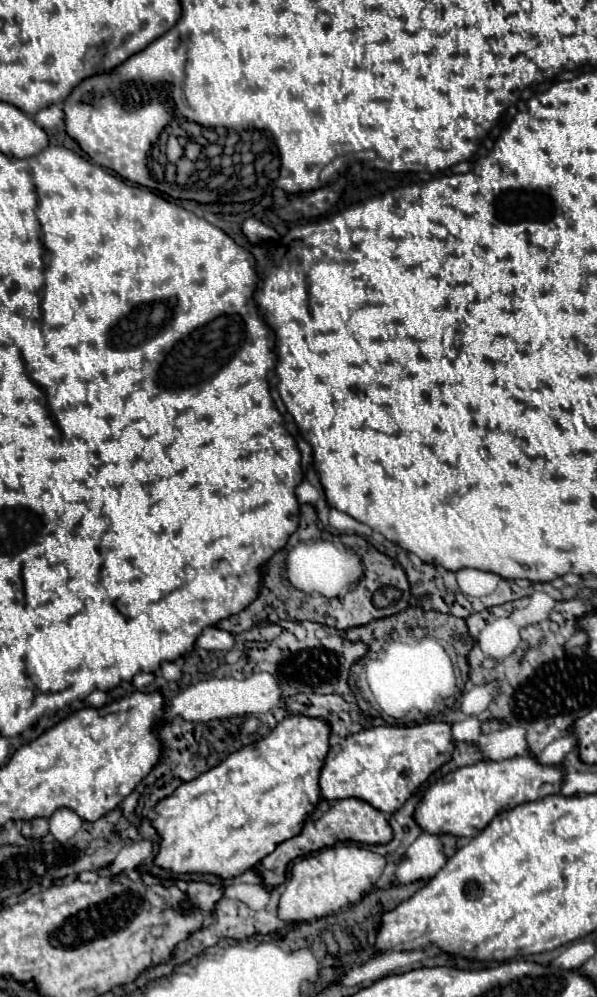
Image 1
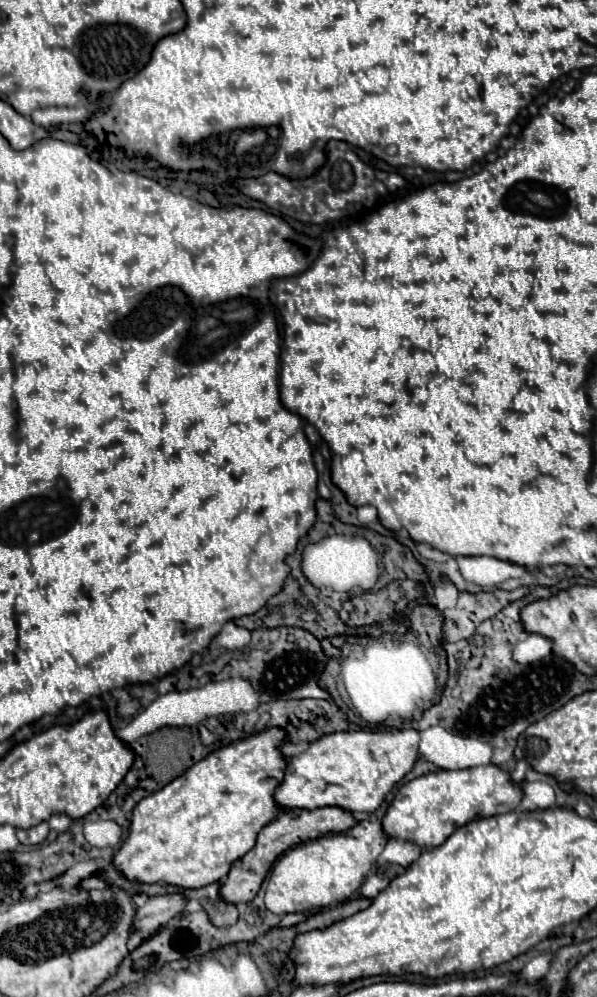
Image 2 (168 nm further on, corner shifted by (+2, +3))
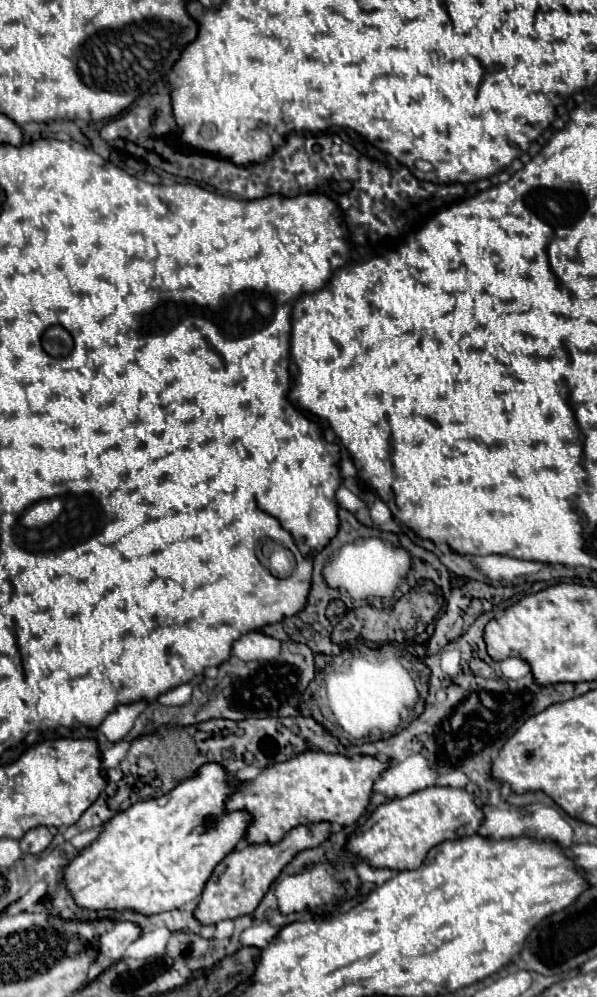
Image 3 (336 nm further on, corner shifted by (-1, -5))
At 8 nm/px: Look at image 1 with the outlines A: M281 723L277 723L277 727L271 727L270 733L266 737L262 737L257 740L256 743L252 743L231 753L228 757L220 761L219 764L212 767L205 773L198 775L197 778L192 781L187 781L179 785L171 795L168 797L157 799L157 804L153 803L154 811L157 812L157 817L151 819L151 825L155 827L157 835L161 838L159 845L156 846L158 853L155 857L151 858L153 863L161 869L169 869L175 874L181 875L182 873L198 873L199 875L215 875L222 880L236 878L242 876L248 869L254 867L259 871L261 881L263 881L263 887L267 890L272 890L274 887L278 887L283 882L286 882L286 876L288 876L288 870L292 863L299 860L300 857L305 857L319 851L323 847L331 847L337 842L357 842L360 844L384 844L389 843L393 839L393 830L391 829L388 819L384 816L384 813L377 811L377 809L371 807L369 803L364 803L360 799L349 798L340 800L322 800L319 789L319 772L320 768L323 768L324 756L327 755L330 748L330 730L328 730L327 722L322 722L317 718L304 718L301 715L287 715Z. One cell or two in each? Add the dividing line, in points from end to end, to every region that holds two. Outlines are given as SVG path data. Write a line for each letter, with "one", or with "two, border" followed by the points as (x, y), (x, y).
A: two, border (321, 799), (302, 823), (300, 830), (283, 840), (254, 867)

